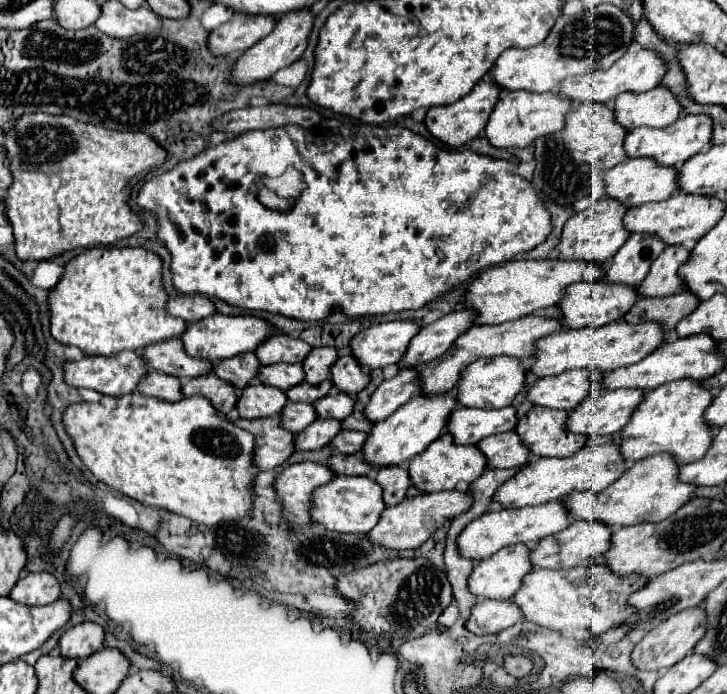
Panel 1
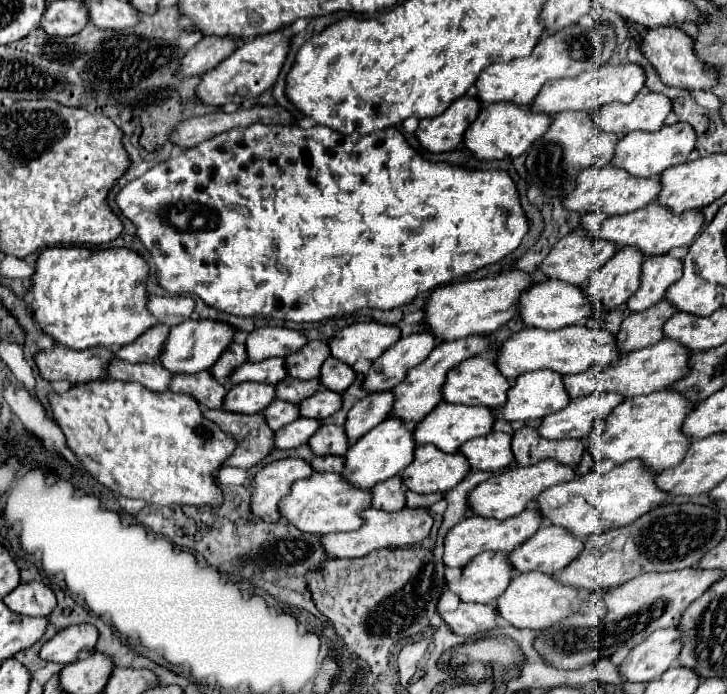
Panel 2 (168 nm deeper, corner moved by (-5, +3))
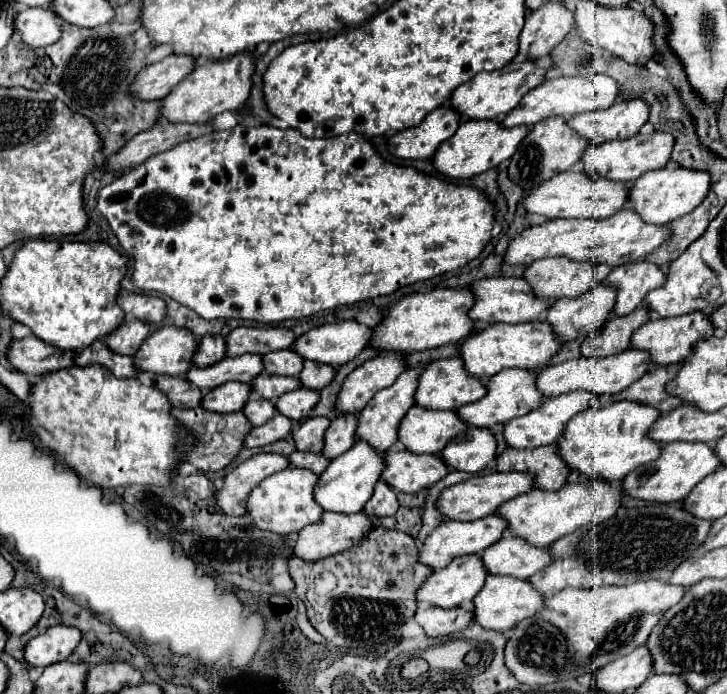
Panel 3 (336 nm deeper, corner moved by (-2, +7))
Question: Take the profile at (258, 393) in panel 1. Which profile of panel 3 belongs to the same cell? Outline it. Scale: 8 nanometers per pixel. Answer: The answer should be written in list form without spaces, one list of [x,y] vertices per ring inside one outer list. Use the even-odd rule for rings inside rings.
[[[226,382],[204,394],[202,406],[214,412],[238,412],[244,408],[252,394],[250,384],[246,382]]]

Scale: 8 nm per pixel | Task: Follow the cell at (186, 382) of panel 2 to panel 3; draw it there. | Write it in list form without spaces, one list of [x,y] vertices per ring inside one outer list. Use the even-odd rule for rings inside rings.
[[[158,374],[152,380],[154,380],[154,386],[158,390],[168,394],[172,406],[178,406],[178,408],[198,408],[202,404],[202,390],[192,386],[192,382],[188,382],[182,376]]]

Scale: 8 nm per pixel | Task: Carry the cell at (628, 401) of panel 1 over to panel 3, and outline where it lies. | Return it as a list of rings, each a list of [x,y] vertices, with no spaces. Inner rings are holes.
[[[586,390],[578,392],[568,392],[560,394],[556,398],[546,398],[544,404],[538,410],[528,412],[526,416],[514,418],[512,422],[504,424],[504,436],[508,446],[512,448],[532,448],[532,446],[546,446],[546,444],[556,444],[560,440],[560,434],[564,426],[582,410],[592,408],[592,402],[596,402],[596,394],[588,394]]]

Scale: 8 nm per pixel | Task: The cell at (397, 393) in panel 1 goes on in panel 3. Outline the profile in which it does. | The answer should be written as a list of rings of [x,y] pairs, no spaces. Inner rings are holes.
[[[338,414],[332,420],[330,428],[326,430],[326,438],[324,438],[326,446],[322,454],[328,458],[340,456],[356,442],[352,434],[356,434],[356,414]]]

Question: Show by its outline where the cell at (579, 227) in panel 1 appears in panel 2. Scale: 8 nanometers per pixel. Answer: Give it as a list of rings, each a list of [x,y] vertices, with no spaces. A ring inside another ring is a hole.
[[[575,230],[553,246],[549,256],[541,262],[539,270],[551,280],[563,280],[573,286],[585,286],[589,276],[595,270],[599,270],[615,252],[617,250],[615,250],[615,246],[611,246],[611,242],[587,242],[587,238],[583,238],[583,234],[579,234],[579,230]]]

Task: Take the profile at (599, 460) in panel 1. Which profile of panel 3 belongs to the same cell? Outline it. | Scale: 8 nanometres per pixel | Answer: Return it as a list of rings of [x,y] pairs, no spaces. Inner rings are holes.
[[[492,472],[486,476],[474,476],[466,482],[460,482],[456,486],[446,488],[438,498],[438,508],[448,520],[478,520],[478,518],[496,514],[496,510],[504,502],[508,502],[508,500],[512,500],[512,498],[516,498],[528,490],[532,490],[532,478],[528,478],[528,474]]]

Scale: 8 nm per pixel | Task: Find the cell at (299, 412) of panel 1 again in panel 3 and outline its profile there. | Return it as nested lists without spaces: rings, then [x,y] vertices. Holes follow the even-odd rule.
[[[250,398],[246,402],[246,406],[242,408],[242,412],[248,416],[248,420],[254,426],[260,426],[264,422],[268,422],[274,414],[276,414],[276,406],[264,398]]]

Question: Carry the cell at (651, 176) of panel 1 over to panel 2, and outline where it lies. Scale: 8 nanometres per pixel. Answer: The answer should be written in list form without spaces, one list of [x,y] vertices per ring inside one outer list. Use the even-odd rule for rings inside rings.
[[[603,166],[603,168],[581,170],[577,176],[575,190],[571,190],[561,204],[569,212],[581,212],[581,214],[595,212],[595,214],[617,216],[617,214],[627,214],[627,212],[633,212],[651,204],[655,200],[655,194],[659,194],[657,178],[631,178],[631,174],[627,174],[625,170]]]

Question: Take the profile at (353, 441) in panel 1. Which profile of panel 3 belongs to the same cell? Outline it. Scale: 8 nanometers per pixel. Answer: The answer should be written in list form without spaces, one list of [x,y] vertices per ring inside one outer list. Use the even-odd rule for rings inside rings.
[[[328,418],[304,420],[294,432],[296,448],[304,452],[320,452],[324,448],[324,430],[328,430],[328,426],[330,426]]]

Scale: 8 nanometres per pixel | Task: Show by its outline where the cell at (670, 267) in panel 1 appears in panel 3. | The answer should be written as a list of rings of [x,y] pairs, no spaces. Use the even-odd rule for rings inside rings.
[[[640,260],[628,262],[628,266],[616,266],[606,276],[606,284],[618,288],[618,298],[614,312],[618,316],[626,316],[634,312],[646,298],[648,292],[660,288],[666,282],[666,274],[654,262]]]

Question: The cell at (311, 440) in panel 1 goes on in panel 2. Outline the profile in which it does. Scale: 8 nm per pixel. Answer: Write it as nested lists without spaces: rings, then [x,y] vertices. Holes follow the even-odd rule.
[[[297,418],[295,422],[283,426],[281,430],[275,432],[275,448],[297,448],[301,444],[307,444],[307,438],[315,434],[319,428],[319,420],[309,420],[309,418]]]

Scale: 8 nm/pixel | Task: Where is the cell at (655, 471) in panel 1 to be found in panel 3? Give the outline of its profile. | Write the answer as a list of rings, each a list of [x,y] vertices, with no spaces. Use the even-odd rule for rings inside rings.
[[[588,480],[584,484],[564,484],[560,490],[548,494],[548,490],[530,490],[524,492],[504,506],[500,506],[498,514],[508,522],[508,530],[516,536],[526,538],[534,546],[550,546],[552,542],[564,538],[564,534],[572,534],[586,524],[600,524],[612,516],[616,516],[622,506],[624,490],[620,486],[612,486],[606,480]]]

